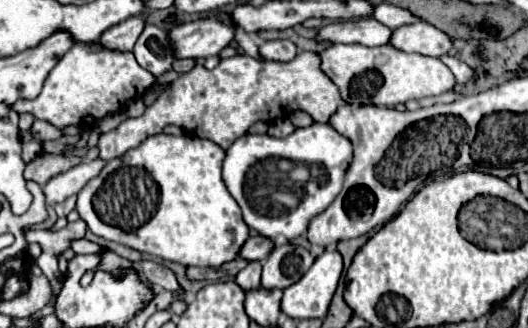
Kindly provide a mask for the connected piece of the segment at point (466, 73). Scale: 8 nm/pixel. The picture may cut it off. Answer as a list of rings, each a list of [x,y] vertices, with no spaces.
[[[443,55],[441,59],[453,71],[453,75],[455,75],[455,79],[457,79],[459,85],[463,85],[463,83],[467,83],[467,81],[471,81],[475,77],[475,71],[467,63],[463,63],[461,59],[451,57],[451,55]]]

